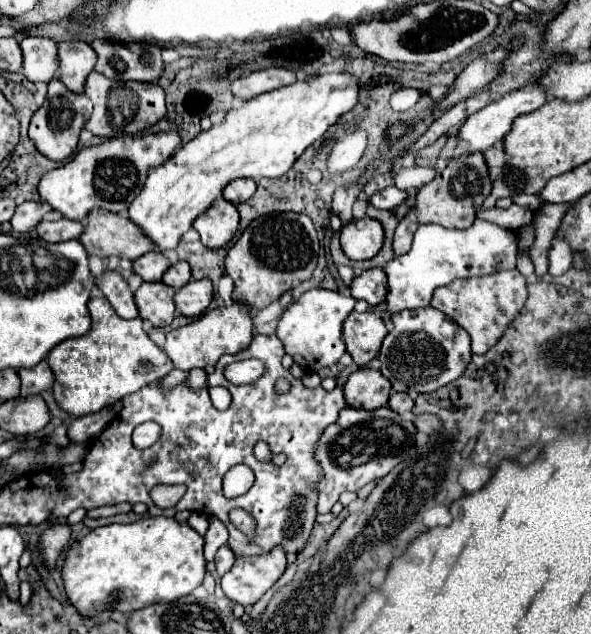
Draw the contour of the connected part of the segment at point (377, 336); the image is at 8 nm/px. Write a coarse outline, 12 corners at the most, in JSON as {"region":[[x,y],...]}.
{"region":[[353,310],[343,326],[357,366],[377,356],[387,328],[381,316]]}

